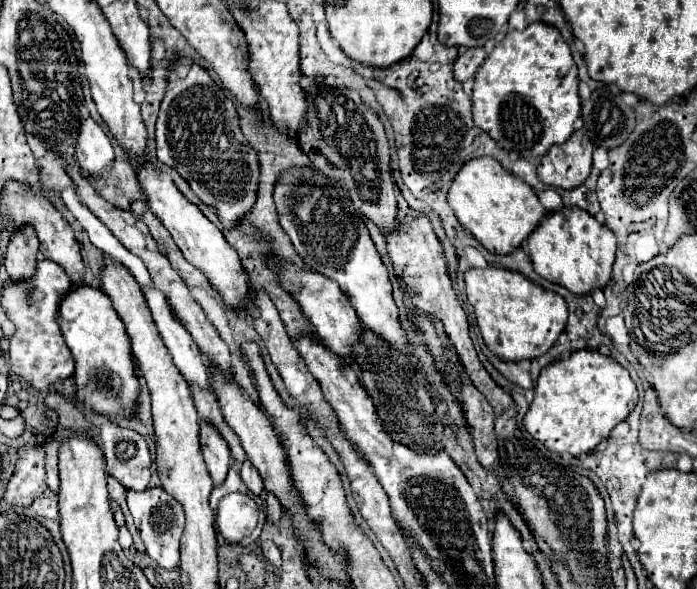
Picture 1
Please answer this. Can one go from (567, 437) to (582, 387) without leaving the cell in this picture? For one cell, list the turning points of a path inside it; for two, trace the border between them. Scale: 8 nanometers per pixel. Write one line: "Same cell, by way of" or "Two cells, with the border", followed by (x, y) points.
Same cell, by way of (577, 433), (592, 404)

